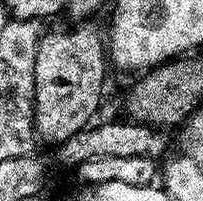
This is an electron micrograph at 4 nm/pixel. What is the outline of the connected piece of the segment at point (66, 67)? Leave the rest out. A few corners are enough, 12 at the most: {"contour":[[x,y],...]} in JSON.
{"contour":[[45,31],[34,58],[36,135],[51,146],[97,119],[105,33]]}

